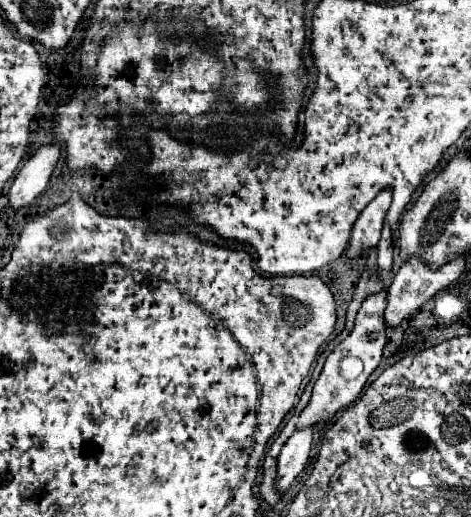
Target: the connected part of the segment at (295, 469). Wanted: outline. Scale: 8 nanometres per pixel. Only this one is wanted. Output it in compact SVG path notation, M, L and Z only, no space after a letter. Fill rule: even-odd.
M298 429L282 447L278 455L278 473L276 473L276 483L274 483L280 495L288 491L292 481L304 469L310 455L310 447L312 447L312 433L314 429Z

